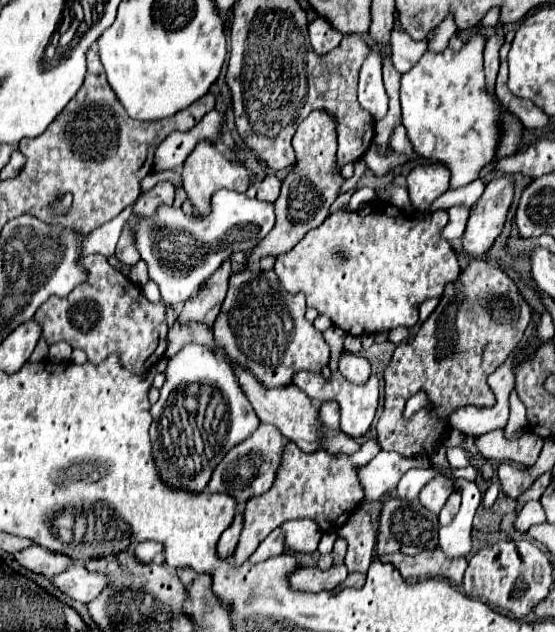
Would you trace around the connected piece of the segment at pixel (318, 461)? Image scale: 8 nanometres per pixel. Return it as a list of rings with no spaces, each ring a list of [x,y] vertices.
[[[377,439],[363,443],[355,454],[339,458],[331,456],[323,448],[317,448],[315,452],[303,452],[297,444],[289,442],[283,448],[283,462],[277,470],[271,490],[249,498],[245,504],[243,530],[231,562],[241,566],[271,530],[291,518],[311,518],[323,532],[339,532],[349,520],[353,508],[363,500],[363,488],[357,480],[358,467],[368,464],[380,451]]]

